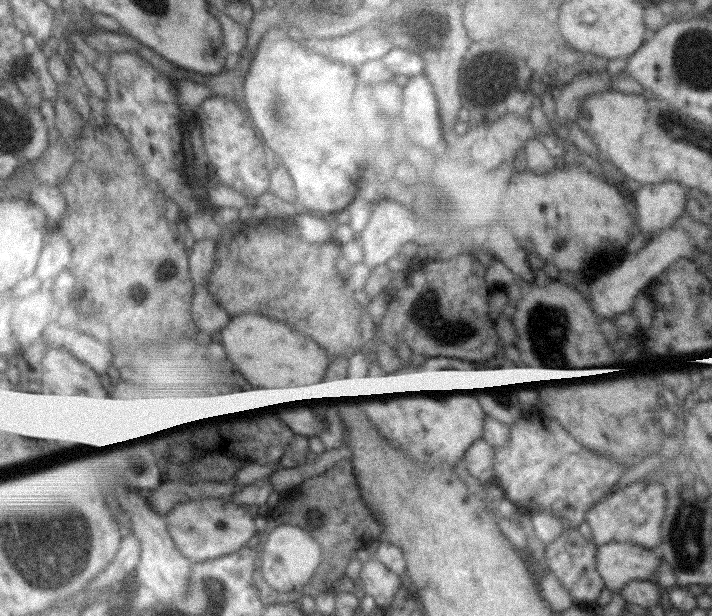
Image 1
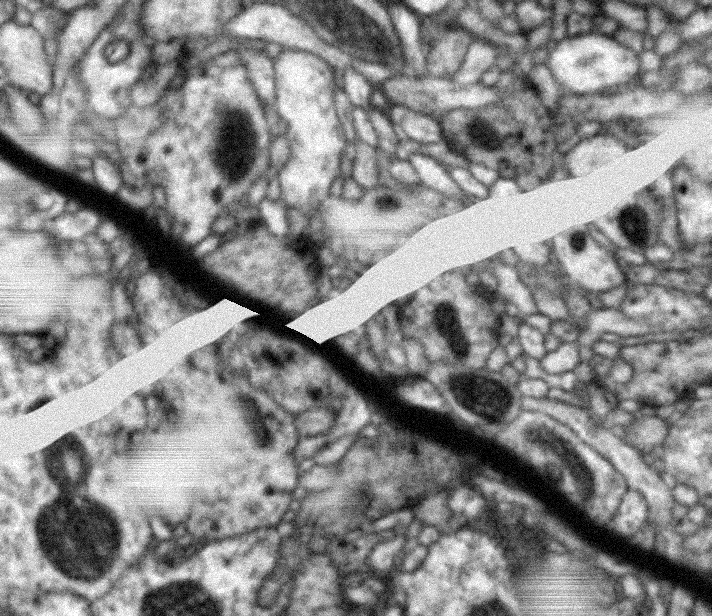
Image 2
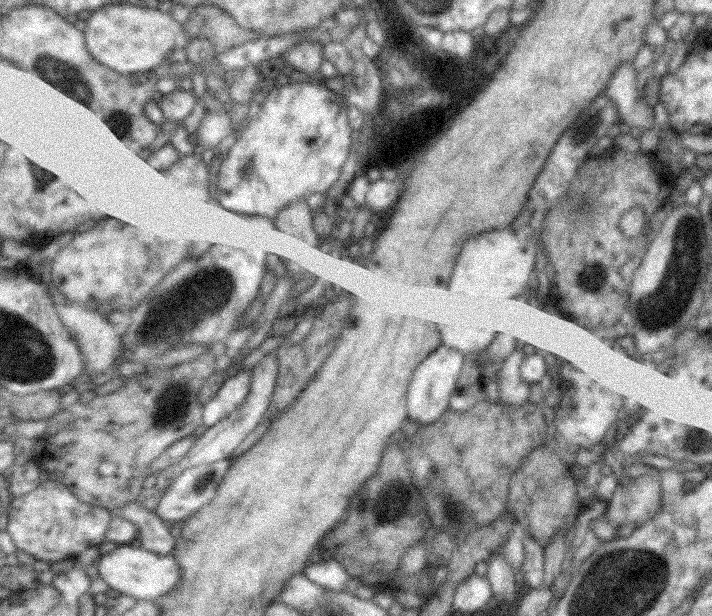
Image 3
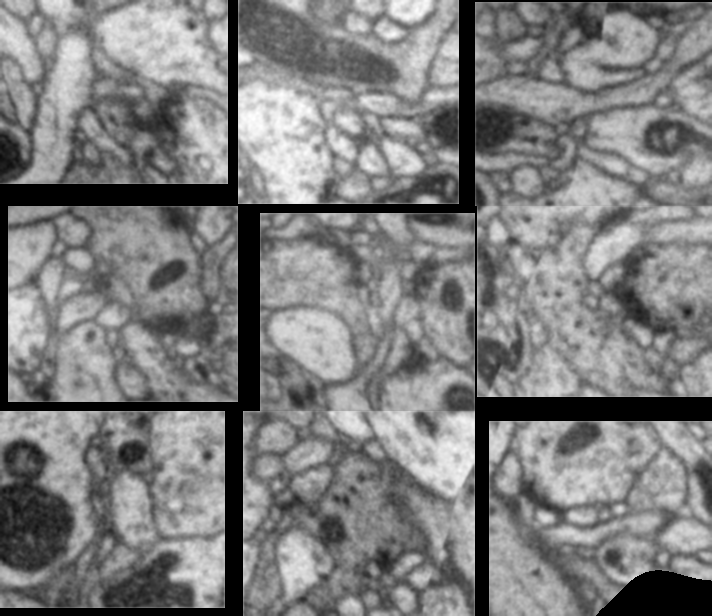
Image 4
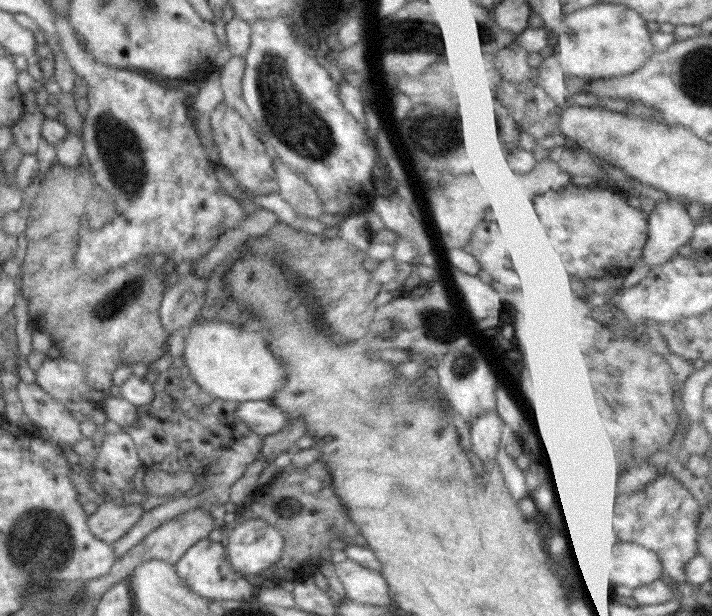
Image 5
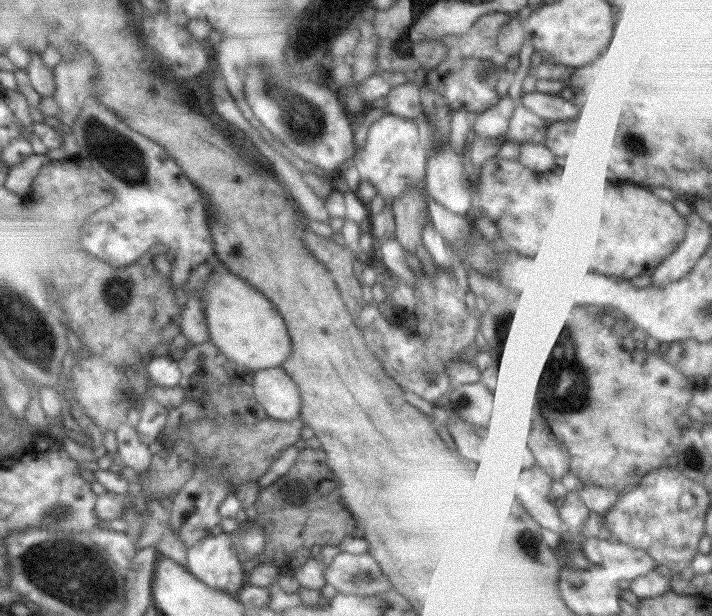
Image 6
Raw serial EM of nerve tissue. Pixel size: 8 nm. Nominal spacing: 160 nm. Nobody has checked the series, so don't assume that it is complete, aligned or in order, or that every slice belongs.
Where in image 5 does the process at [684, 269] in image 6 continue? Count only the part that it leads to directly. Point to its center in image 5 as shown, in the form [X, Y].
[669, 227]

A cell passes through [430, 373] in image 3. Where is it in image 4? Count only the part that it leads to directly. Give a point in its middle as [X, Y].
[349, 405]

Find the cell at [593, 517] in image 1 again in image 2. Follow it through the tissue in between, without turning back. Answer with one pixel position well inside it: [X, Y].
[630, 517]

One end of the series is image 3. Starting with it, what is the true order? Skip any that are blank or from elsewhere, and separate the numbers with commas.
3, 6, 5, 1, 4, 2

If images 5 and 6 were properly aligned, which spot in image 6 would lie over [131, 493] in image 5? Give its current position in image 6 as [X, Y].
[147, 476]

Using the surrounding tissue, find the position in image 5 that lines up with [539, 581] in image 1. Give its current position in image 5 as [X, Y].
[556, 573]

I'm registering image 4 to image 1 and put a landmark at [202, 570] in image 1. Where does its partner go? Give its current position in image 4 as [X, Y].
[181, 551]

